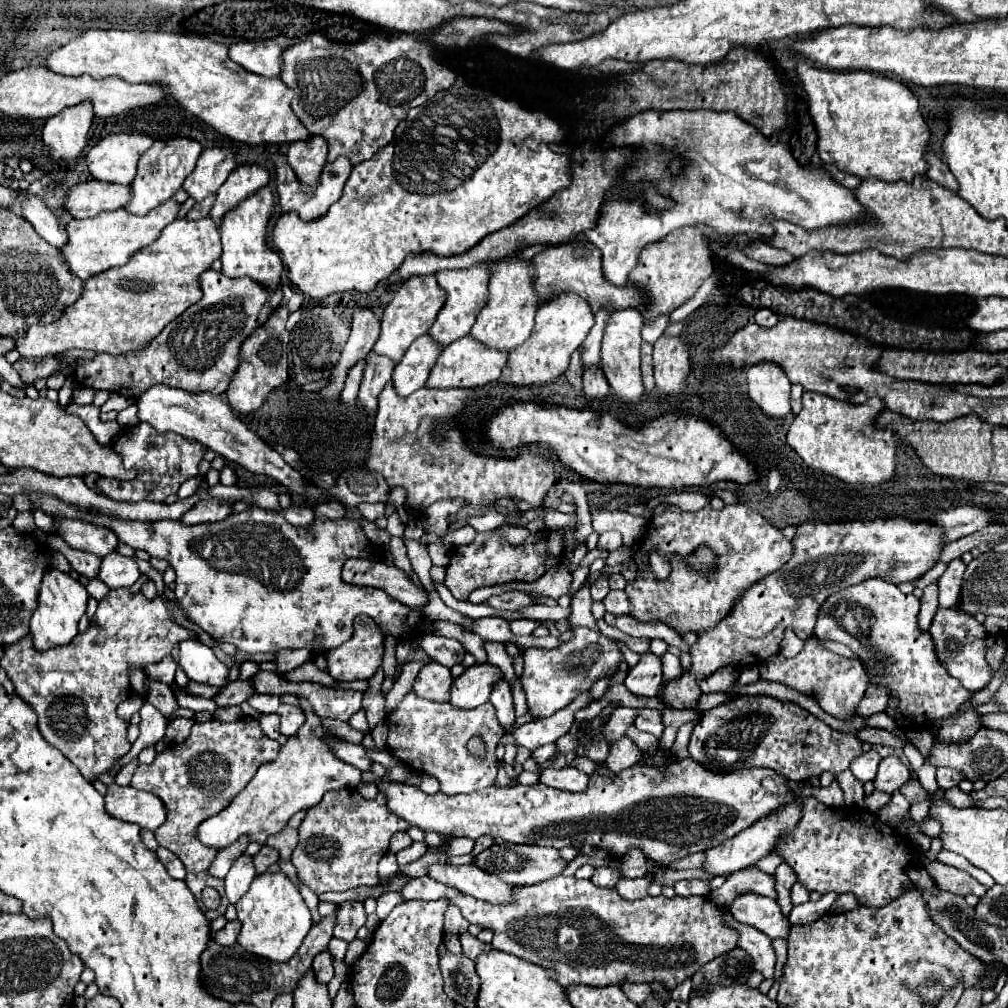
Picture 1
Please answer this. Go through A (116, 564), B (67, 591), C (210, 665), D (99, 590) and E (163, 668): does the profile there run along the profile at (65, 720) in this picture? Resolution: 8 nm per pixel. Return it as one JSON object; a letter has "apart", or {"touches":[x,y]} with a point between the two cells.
{"A":{"touches":[120,588]},"B":{"touches":[51,647]},"C":{"touches":[187,639]},"D":{"touches":[105,596]},"E":{"touches":[156,662]}}

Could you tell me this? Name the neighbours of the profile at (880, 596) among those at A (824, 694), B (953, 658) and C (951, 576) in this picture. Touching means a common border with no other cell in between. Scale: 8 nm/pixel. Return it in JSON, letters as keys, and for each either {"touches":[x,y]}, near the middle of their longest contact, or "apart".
{"A":{"touches":[862,663]},"B":{"touches":[944,665]},"C":"apart"}

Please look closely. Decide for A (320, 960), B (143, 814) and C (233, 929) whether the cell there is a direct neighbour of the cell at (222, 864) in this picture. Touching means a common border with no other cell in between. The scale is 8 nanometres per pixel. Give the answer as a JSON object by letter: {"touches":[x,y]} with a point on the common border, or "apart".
{"A":"apart","B":"apart","C":"apart"}

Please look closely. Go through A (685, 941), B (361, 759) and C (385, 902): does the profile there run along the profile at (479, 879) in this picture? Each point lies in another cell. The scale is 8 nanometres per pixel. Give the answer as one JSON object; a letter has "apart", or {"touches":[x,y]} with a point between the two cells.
{"A":{"touches":[472,895]},"B":"apart","C":"apart"}

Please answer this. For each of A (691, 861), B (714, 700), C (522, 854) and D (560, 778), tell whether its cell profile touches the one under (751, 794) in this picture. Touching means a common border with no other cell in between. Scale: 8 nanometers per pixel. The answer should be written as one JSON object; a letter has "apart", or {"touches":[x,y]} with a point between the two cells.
{"A":{"touches":[685,857]},"B":"apart","C":{"touches":[527,843]},"D":{"touches":[566,790]}}

